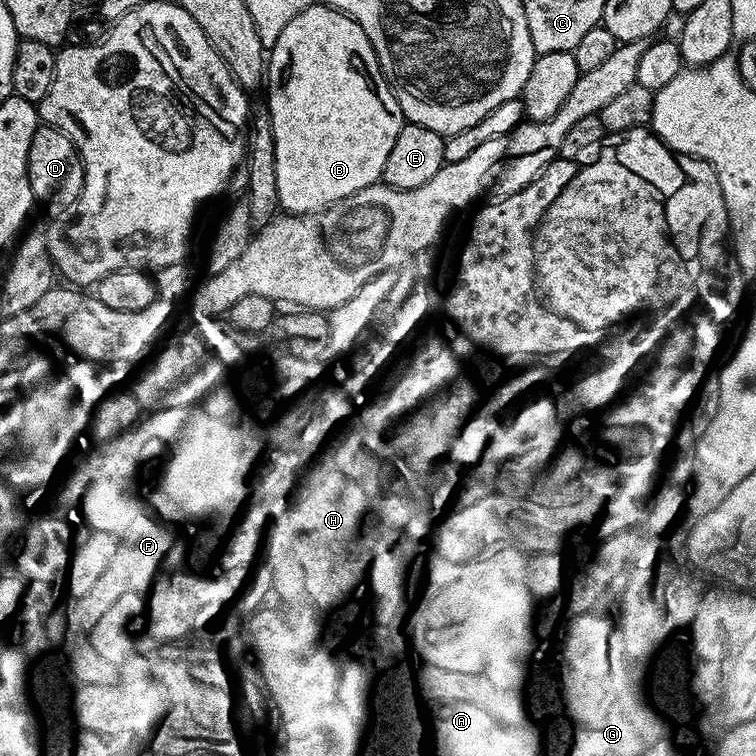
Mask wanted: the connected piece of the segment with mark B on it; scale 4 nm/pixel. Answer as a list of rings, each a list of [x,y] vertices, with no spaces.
[[[322,2],[302,10],[270,49],[266,88],[267,84],[266,107],[274,126],[278,198],[285,213],[309,216],[311,212],[320,212],[383,177],[394,138],[398,138],[406,121],[392,85],[382,74],[374,46],[370,46],[370,38],[366,38],[358,22]]]

